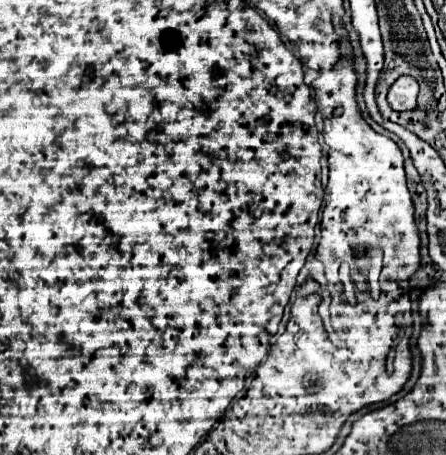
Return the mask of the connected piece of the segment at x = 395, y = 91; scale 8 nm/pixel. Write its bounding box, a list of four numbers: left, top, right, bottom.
[387,75,419,111]

